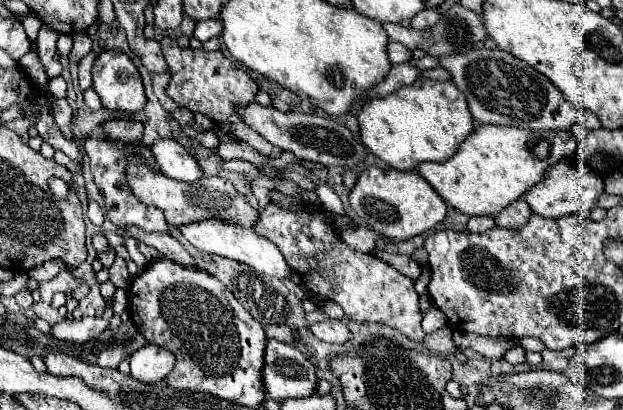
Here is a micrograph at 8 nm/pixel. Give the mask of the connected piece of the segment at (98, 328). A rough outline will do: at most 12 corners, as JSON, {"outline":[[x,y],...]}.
{"outline":[[113,317],[65,319],[51,327],[63,343],[87,343],[99,337]]}

